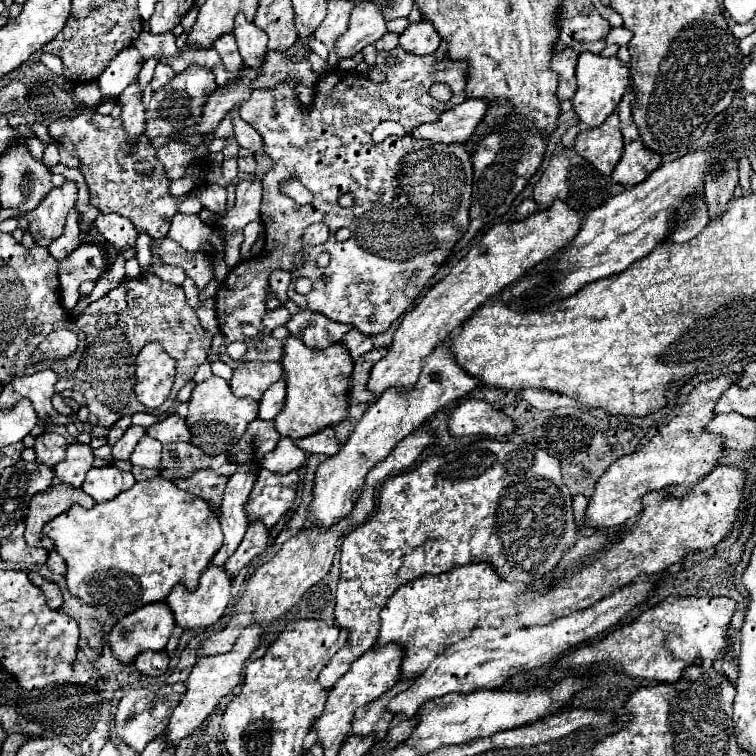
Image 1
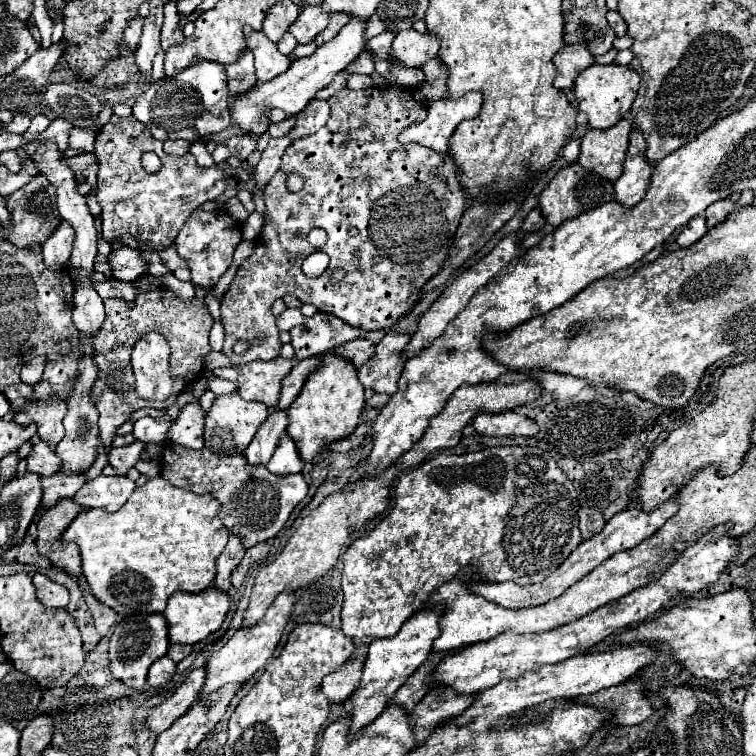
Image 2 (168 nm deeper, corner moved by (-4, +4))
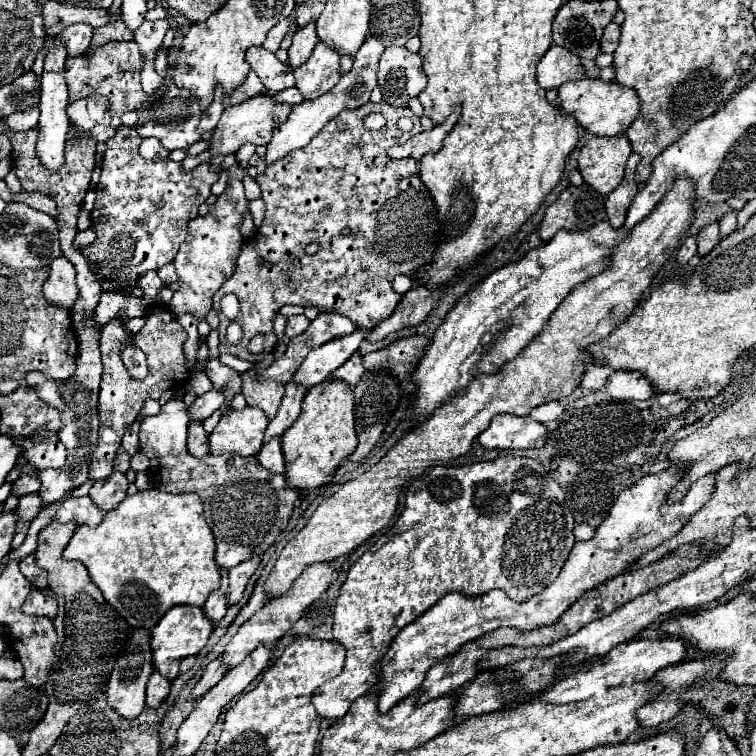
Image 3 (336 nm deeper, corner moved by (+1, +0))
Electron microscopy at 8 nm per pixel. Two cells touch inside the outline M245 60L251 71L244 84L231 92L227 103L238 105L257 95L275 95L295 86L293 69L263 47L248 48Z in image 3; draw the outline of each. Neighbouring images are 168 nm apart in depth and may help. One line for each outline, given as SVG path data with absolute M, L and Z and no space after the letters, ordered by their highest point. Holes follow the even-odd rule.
M263 47L248 48L245 60L270 94L275 95L276 92L295 86L293 69L278 60L276 54L266 51Z
M250 71L244 84L235 88L234 92L231 92L227 103L238 105L239 103L244 103L244 101L252 99L252 97L257 95L266 95L269 93L268 88L262 84L258 75L256 75L254 71Z

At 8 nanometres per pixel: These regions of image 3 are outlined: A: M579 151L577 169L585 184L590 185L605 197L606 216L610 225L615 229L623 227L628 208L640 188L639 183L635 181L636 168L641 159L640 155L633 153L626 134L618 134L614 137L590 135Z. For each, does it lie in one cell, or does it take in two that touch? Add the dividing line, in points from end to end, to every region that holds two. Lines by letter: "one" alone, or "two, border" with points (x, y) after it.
A: two, border (632, 151), (626, 161), (621, 181), (606, 198)

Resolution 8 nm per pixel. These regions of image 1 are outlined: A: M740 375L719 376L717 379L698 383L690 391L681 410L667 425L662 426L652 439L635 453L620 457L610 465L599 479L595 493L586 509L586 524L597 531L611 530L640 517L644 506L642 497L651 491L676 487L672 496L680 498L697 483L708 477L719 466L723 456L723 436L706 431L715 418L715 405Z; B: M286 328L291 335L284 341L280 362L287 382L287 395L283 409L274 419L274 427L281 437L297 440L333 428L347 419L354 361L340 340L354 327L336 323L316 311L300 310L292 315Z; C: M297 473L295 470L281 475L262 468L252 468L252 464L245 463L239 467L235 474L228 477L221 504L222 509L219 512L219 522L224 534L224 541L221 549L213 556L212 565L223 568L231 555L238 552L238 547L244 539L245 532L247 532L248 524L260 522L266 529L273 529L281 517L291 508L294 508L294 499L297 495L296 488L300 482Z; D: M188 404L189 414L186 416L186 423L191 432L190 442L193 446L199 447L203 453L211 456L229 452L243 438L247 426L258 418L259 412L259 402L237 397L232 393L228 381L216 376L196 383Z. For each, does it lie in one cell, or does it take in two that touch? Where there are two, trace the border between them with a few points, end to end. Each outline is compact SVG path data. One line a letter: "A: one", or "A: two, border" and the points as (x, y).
A: one
B: two, border (291, 335), (300, 338), (312, 349), (325, 349), (331, 344), (339, 343)
C: two, border (258, 469), (250, 493), (243, 504), (243, 510), (248, 523)
D: one

